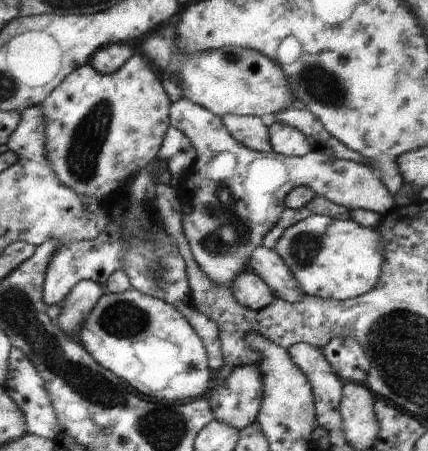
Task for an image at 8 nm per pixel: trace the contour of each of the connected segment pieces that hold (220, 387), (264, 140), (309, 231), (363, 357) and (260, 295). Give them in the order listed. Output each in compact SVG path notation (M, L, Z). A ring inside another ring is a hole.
M260 363L238 366L226 376L222 382L214 380L212 394L208 394L208 402L215 414L215 420L227 423L241 431L258 420L265 397L263 370Z
M230 114L222 119L227 132L245 148L271 152L270 127L267 121L251 115Z
M326 215L308 216L305 220L290 226L278 240L275 250L282 256L283 262L295 276L305 295L340 301L362 297L375 289L382 276L383 263L386 261L379 231L359 226L351 219L334 219Z
M332 338L331 343L321 351L332 373L344 384L354 382L365 385L372 361L356 339Z
M249 269L238 274L230 290L236 302L254 311L267 309L276 300L267 283Z

